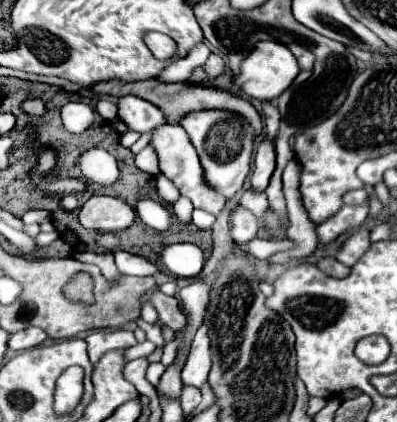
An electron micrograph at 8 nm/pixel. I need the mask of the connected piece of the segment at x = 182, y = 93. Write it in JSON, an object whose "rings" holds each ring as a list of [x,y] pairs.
{"rings":[[[146,79],[146,81],[136,81],[136,83],[122,83],[122,81],[106,81],[106,83],[98,83],[92,85],[92,91],[100,93],[100,95],[114,95],[114,97],[124,97],[124,95],[136,95],[142,97],[150,103],[154,103],[158,109],[162,109],[166,123],[170,125],[178,125],[186,115],[196,113],[196,111],[206,111],[206,109],[222,109],[222,111],[234,111],[238,115],[242,115],[250,127],[254,129],[254,137],[258,137],[262,133],[262,121],[258,111],[242,97],[234,97],[228,91],[222,89],[212,89],[212,87],[202,87],[202,85],[190,85],[190,83],[162,83],[158,79]]]}

